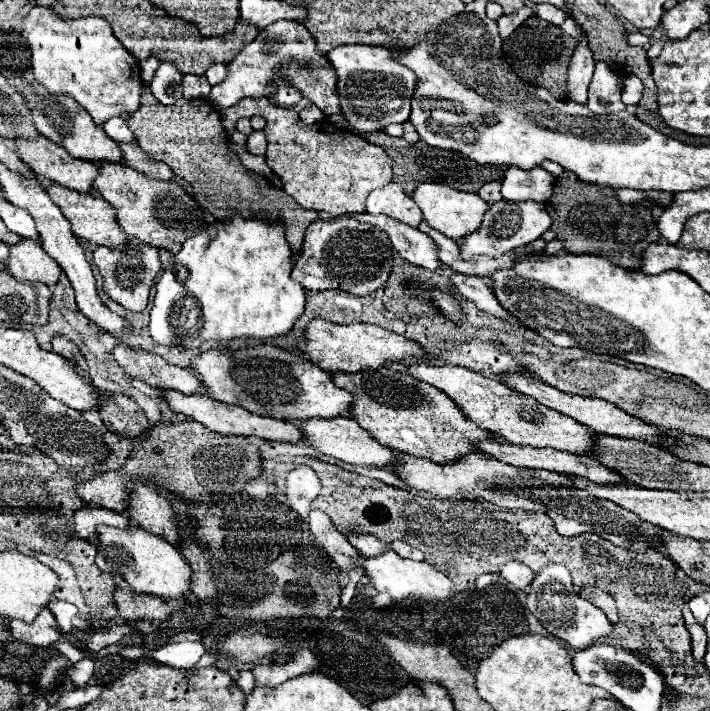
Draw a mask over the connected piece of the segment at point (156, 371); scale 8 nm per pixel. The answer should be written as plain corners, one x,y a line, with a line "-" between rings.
118,343
112,349
112,355
130,377
144,381
150,387
176,389
186,395
200,393
202,385
194,373
176,365
168,365
156,353
148,353
146,349
136,349
136,347

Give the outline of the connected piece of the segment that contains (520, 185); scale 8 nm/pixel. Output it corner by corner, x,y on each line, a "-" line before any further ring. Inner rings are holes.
508,167
502,179
502,197
506,201
540,201
546,203
552,197
554,177
542,167
524,171
520,167

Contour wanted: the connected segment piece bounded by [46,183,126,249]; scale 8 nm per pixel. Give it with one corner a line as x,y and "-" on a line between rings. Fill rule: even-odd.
50,183
46,191
52,197
52,201
60,207
62,215
70,221
76,237
82,237
92,245
104,245
104,247
110,247
110,249
114,249
114,247
118,247
126,241
126,235
116,221
116,209
108,201
100,199
100,195
96,195
96,193
84,195
80,191
72,191
72,189
58,185
58,183

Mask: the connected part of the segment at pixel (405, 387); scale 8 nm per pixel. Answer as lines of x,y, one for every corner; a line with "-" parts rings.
388,367
358,373
334,371
332,381
336,387
352,393
352,417
358,425
366,429
380,445
394,451
432,459
434,463
452,463
454,459
476,451
476,441
494,437
492,433
476,427
476,423
468,421
458,405
454,405
442,391
428,383
416,381
406,371
394,371

